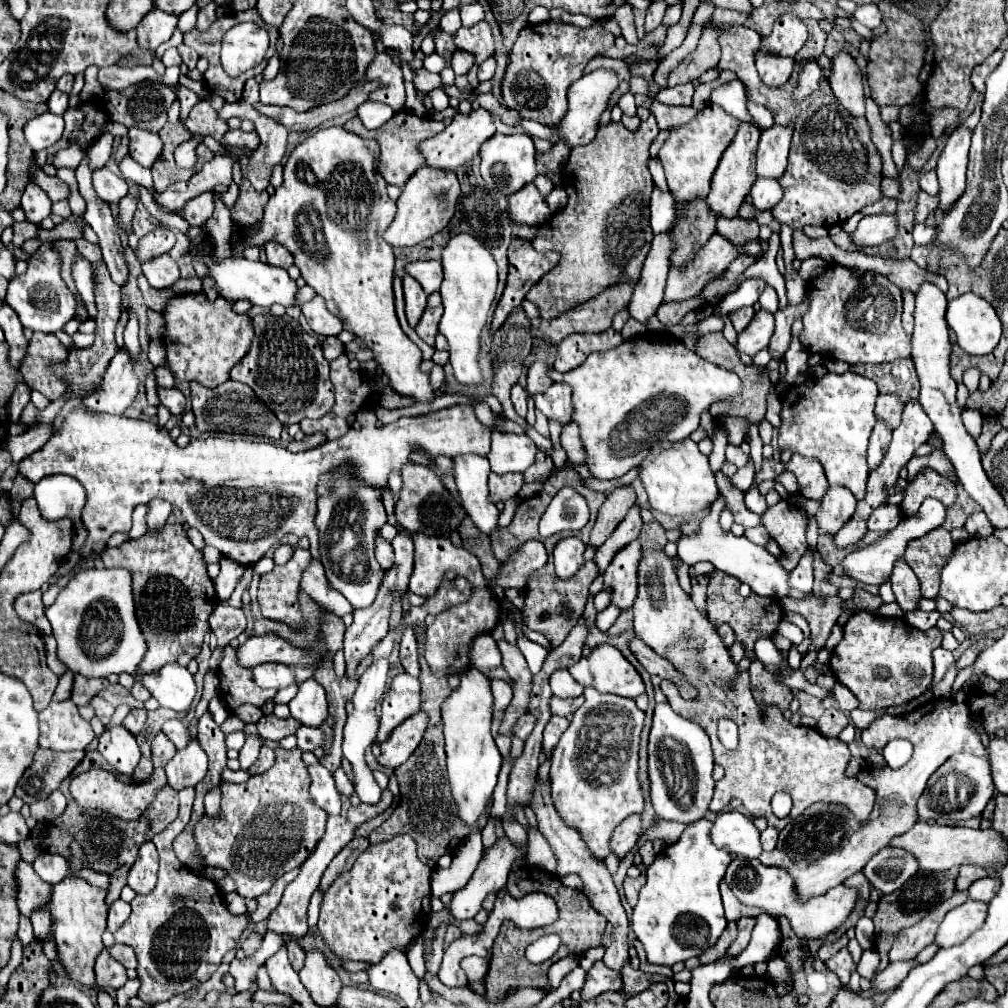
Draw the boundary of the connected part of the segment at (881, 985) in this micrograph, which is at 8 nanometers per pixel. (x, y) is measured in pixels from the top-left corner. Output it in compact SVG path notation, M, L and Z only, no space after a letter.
M909 959L909 961L895 961L891 963L883 973L873 977L873 983L877 987L877 991L893 991L907 975L909 971L917 965L917 959Z

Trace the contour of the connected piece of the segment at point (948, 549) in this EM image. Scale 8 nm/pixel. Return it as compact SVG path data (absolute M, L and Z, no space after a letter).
M939 527L933 533L907 545L905 561L921 581L923 597L937 597L941 585L941 569L955 549L947 529Z

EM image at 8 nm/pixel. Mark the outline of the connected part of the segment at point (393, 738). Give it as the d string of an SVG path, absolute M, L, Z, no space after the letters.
M415 713L413 717L409 717L407 721L403 721L385 743L381 743L381 755L377 757L379 765L395 769L397 765L405 763L413 749L417 749L417 745L423 739L425 733L425 725L429 723L429 717L425 717L425 713Z

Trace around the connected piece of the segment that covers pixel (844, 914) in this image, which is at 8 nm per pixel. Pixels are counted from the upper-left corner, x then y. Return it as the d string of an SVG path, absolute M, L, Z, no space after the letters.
M735 857L725 873L725 879L729 881L731 891L743 905L751 907L761 907L765 913L773 915L775 919L787 917L791 929L799 939L825 939L829 933L837 931L847 917L851 915L857 899L859 899L859 889L847 887L847 885L837 885L829 889L823 895L811 897L807 901L799 901L797 889L795 889L795 879L781 867L767 867L759 859L745 859L745 857Z

